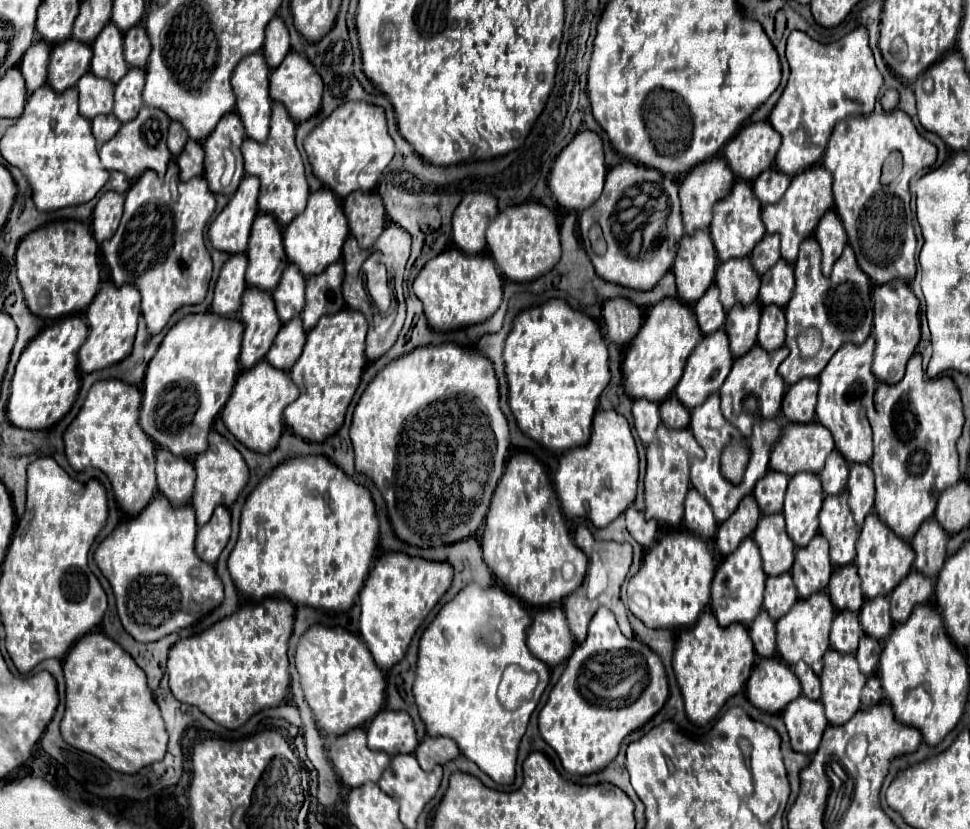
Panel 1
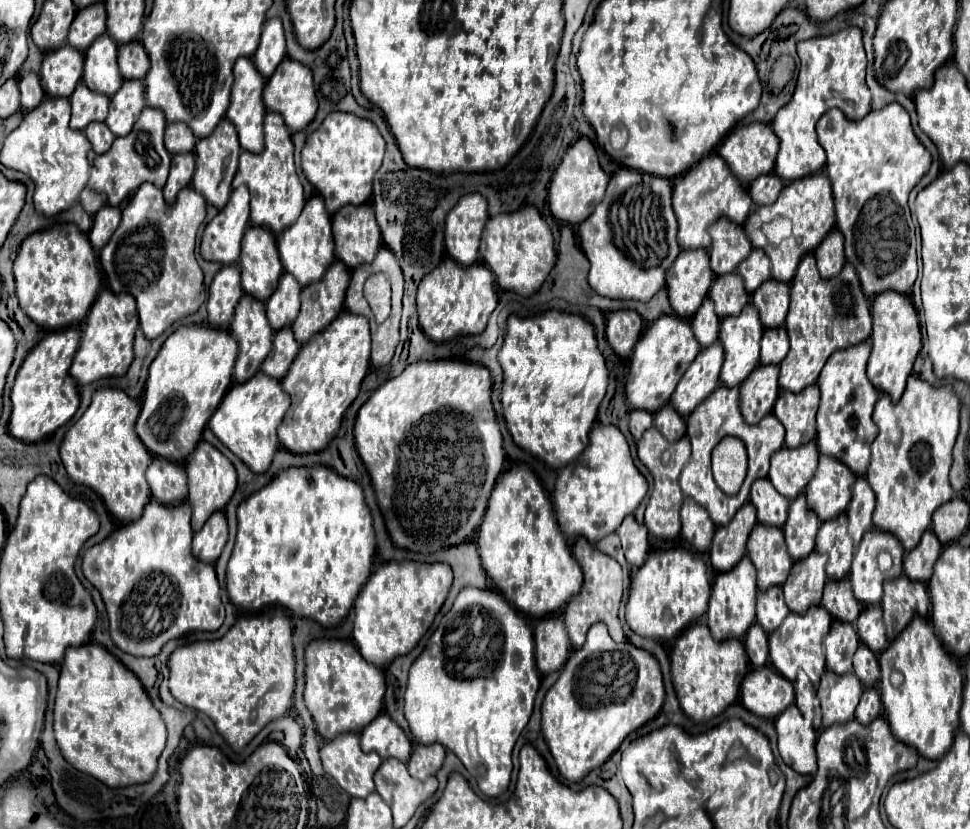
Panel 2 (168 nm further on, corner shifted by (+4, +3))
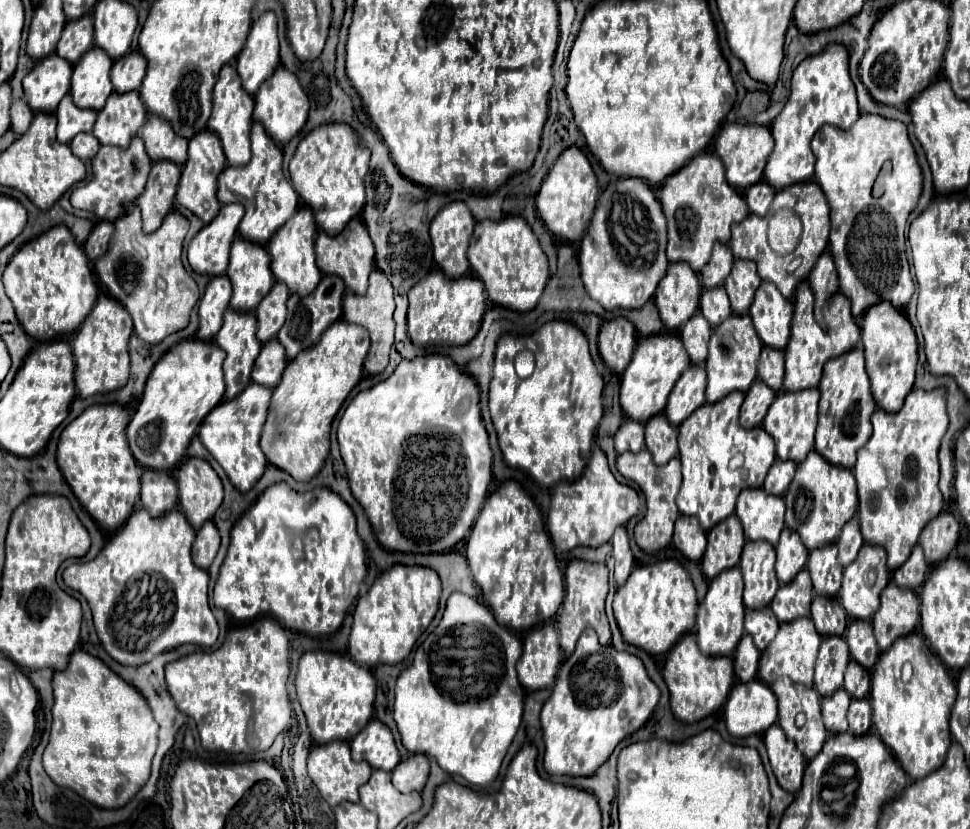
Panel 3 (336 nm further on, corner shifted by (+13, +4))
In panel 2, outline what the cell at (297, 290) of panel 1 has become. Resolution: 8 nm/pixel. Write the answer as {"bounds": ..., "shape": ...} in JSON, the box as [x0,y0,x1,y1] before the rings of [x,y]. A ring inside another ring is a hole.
{"bounds":[267,275,301,331],"shape":[[[283,275],[279,279],[279,287],[267,301],[267,319],[273,331],[279,331],[283,327],[289,327],[297,313],[299,313],[299,293],[301,285],[293,275]]]}

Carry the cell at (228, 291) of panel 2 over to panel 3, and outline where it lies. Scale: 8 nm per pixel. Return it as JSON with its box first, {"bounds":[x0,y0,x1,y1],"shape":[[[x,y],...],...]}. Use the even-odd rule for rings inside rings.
{"bounds":[196,274,230,340],"shape":[[[226,274],[214,276],[200,300],[200,312],[198,312],[200,328],[196,332],[196,338],[212,340],[214,334],[218,334],[228,304],[230,304],[230,278],[226,278]]]}

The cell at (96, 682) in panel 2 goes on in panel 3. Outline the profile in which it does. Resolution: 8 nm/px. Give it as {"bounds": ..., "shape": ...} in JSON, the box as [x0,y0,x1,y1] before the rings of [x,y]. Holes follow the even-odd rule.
{"bounds":[44,650,158,808],"shape":[[[74,650],[70,664],[54,672],[54,706],[44,770],[60,786],[72,788],[100,808],[124,806],[150,776],[158,724],[134,686],[112,672],[98,656]]]}

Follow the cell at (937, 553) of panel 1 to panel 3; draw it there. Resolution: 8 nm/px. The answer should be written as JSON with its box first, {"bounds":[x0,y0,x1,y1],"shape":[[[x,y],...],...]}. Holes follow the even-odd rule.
{"bounds":[894,544,928,590],"shape":[[[916,544],[910,558],[900,568],[894,570],[894,582],[902,588],[916,590],[924,582],[926,572],[928,572],[928,562],[924,558],[924,550],[920,544]]]}

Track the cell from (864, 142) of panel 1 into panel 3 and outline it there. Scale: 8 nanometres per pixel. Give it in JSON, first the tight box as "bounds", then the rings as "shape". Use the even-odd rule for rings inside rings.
{"bounds":[814,114,922,318],"shape":[[[860,114],[856,124],[850,130],[840,130],[836,126],[824,124],[814,134],[814,154],[816,154],[816,174],[820,188],[826,194],[830,206],[830,252],[834,256],[834,264],[840,278],[840,292],[852,300],[852,314],[858,318],[870,306],[878,302],[890,302],[896,308],[908,304],[914,294],[914,282],[908,268],[906,258],[906,220],[910,210],[914,208],[920,190],[922,190],[922,170],[916,160],[914,146],[908,138],[906,126],[892,118],[882,118],[878,114]],[[884,172],[884,192],[882,196],[874,196],[874,182]]]}

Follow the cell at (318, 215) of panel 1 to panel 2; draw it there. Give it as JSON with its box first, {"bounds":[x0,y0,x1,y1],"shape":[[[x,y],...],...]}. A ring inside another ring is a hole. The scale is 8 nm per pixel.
{"bounds":[277,195,335,287],"shape":[[[319,195],[311,197],[301,213],[301,217],[283,231],[283,235],[277,237],[277,247],[279,247],[279,257],[283,263],[283,269],[295,279],[307,287],[309,283],[315,283],[323,279],[327,267],[335,261],[335,245],[333,245],[333,235],[331,235],[331,215],[325,209],[325,203]]]}

